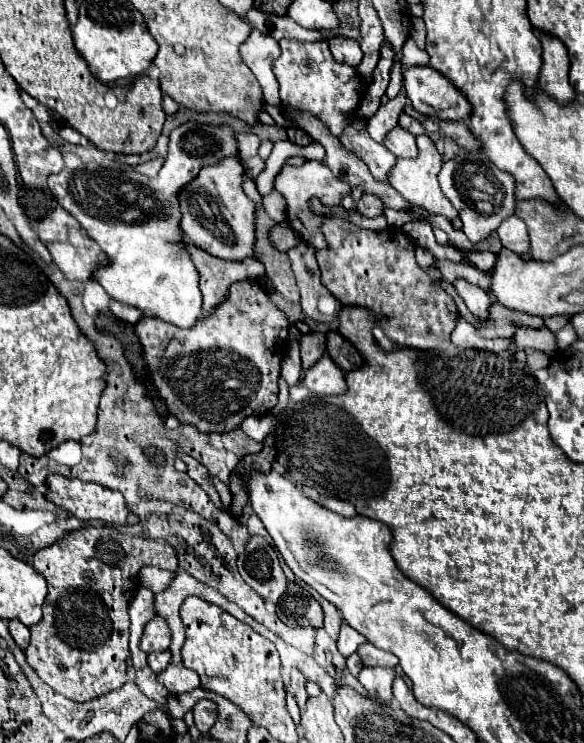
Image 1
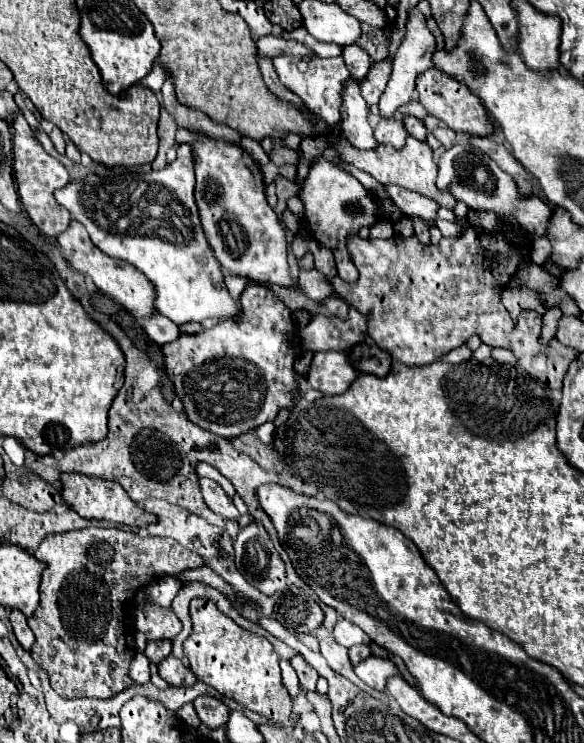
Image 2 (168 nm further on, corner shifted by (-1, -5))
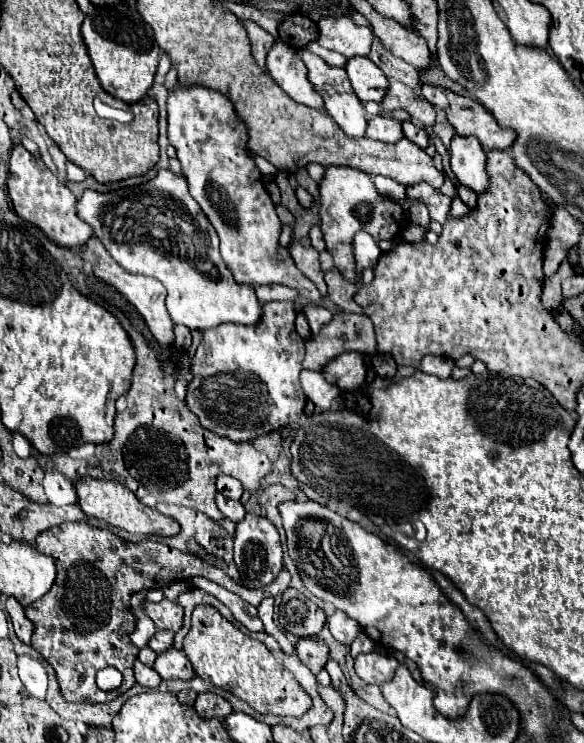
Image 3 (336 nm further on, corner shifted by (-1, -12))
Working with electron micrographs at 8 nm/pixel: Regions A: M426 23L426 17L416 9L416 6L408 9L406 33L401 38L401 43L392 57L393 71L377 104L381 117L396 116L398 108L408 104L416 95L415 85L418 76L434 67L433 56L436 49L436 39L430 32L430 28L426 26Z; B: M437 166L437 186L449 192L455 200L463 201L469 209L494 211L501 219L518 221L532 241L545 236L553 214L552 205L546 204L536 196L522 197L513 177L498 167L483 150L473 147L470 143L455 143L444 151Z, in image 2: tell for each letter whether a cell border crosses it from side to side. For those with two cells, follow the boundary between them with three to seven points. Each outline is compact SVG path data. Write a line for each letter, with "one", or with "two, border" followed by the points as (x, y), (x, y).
A: one
B: one

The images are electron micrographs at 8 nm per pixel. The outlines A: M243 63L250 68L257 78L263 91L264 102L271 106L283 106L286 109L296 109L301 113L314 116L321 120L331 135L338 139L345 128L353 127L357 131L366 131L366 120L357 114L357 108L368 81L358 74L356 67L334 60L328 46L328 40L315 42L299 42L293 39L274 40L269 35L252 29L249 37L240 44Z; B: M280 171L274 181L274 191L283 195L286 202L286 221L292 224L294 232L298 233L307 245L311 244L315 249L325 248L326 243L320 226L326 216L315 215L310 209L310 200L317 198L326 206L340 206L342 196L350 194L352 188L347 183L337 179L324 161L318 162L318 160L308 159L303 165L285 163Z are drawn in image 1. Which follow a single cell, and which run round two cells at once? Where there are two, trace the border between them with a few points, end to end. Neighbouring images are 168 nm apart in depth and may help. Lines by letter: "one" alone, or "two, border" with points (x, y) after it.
A: two, border (278, 41), (279, 54), (272, 64), (272, 71), (279, 85), (279, 98), (282, 105)
B: one

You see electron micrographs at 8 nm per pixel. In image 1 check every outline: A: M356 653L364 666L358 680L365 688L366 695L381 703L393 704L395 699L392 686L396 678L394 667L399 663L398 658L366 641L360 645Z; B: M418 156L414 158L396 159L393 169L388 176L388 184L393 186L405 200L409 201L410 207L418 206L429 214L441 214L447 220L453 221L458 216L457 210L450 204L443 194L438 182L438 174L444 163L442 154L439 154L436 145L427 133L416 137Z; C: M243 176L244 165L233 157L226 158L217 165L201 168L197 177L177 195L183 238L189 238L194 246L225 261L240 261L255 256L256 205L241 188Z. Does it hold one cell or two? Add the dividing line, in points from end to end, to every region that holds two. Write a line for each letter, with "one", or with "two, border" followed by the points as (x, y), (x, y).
A: two, border (364, 667), (379, 665), (393, 668)
B: one
C: one

